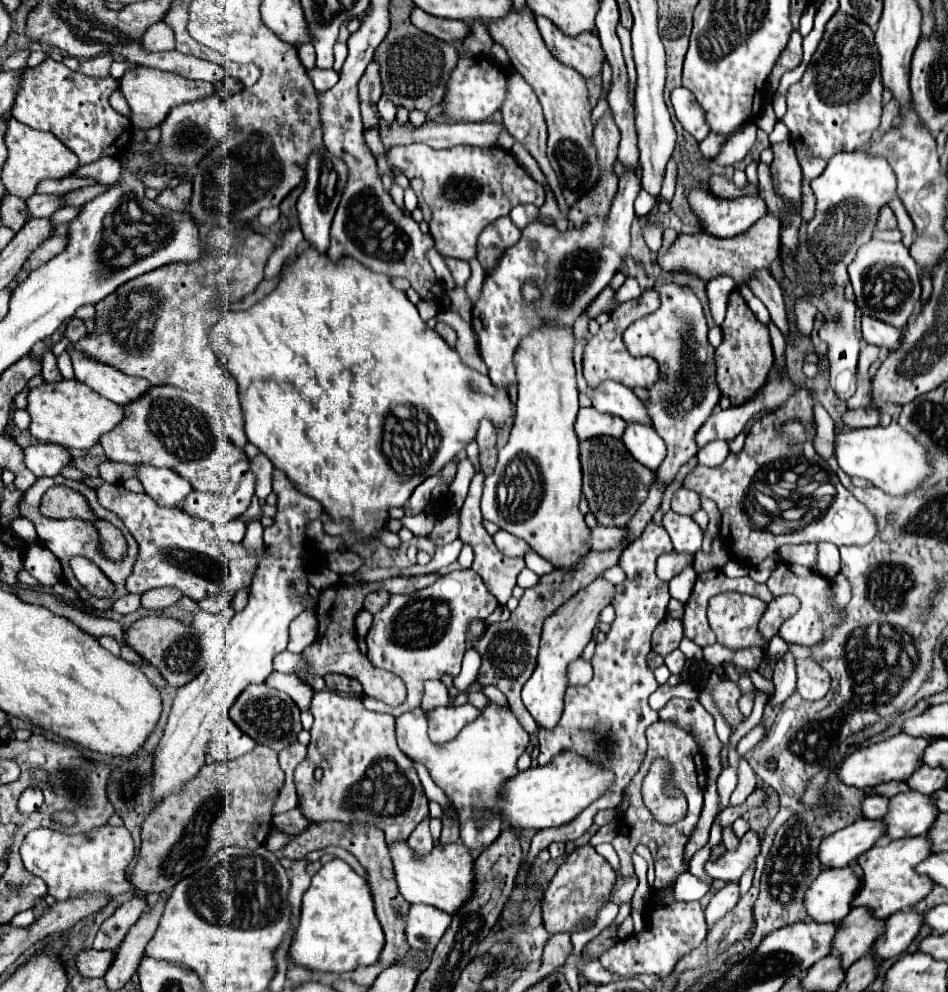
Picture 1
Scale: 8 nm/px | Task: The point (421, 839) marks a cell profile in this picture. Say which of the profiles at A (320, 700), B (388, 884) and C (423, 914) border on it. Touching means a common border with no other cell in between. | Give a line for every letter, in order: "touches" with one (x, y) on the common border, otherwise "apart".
A: touches (416, 827)
B: apart
C: apart

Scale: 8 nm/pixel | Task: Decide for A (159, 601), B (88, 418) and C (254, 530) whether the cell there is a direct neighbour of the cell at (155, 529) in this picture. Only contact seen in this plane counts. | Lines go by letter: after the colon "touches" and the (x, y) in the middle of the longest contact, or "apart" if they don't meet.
A: touches (164, 587)
B: apart
C: touches (251, 551)

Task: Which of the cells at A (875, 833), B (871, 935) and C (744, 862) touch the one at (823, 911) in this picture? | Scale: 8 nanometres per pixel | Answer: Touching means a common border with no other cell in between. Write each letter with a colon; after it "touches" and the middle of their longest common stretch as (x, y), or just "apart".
A: touches (840, 867)
B: touches (846, 915)
C: apart

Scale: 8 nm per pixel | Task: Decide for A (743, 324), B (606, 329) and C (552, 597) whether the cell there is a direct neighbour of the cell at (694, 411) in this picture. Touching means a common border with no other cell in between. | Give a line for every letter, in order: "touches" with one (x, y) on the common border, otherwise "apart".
A: touches (715, 373)
B: touches (644, 355)
C: touches (661, 482)

